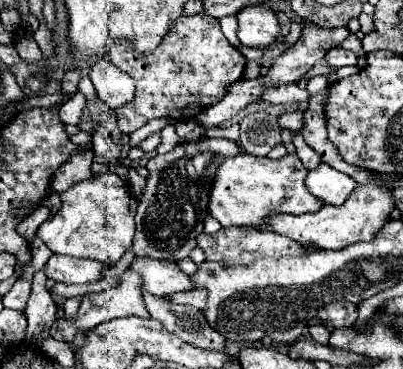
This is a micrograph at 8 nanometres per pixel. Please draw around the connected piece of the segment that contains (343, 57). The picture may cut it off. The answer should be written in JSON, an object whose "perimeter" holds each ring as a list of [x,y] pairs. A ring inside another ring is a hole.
{"perimeter":[[[330,49],[328,53],[326,53],[326,61],[334,67],[334,69],[338,69],[338,67],[342,67],[342,65],[356,65],[356,55],[352,53],[352,51],[346,51],[346,49]]]}

